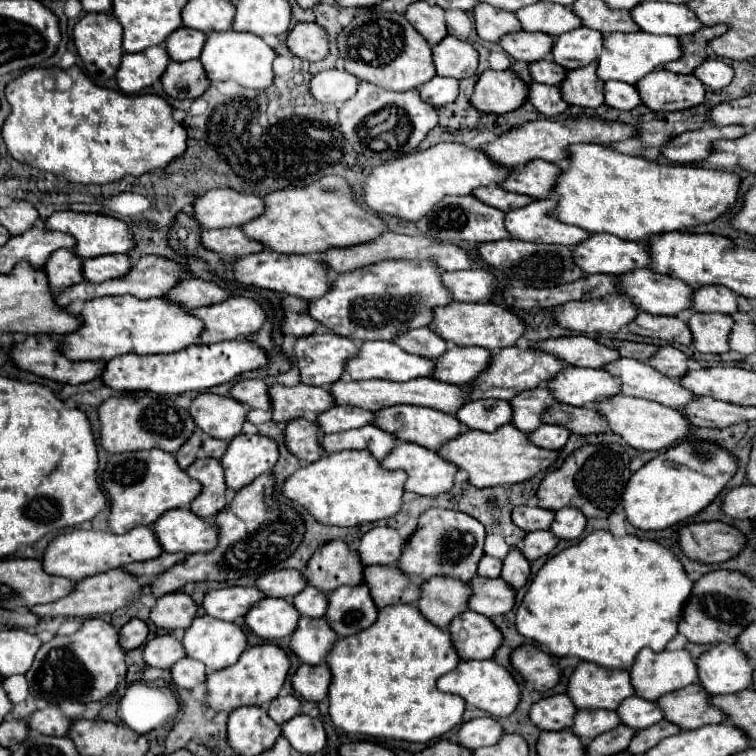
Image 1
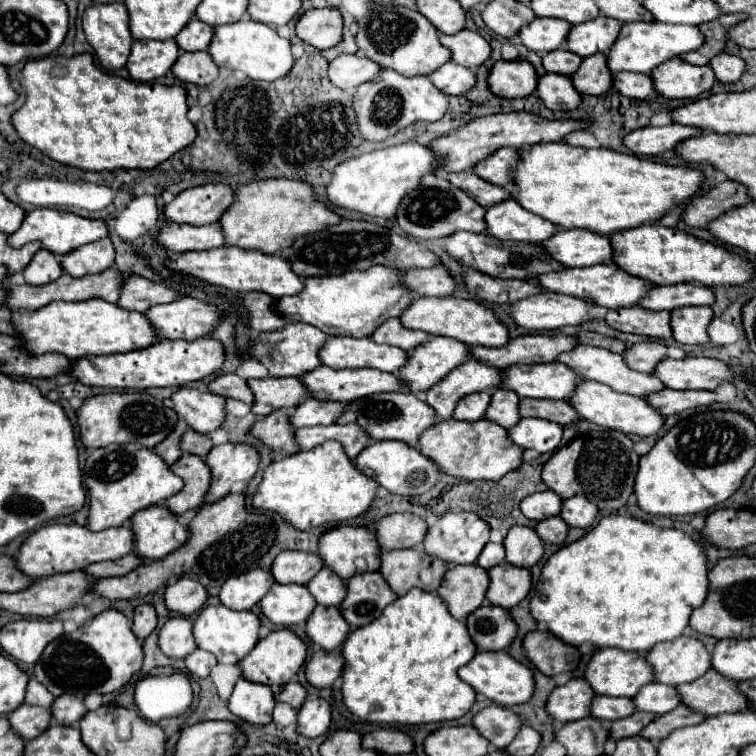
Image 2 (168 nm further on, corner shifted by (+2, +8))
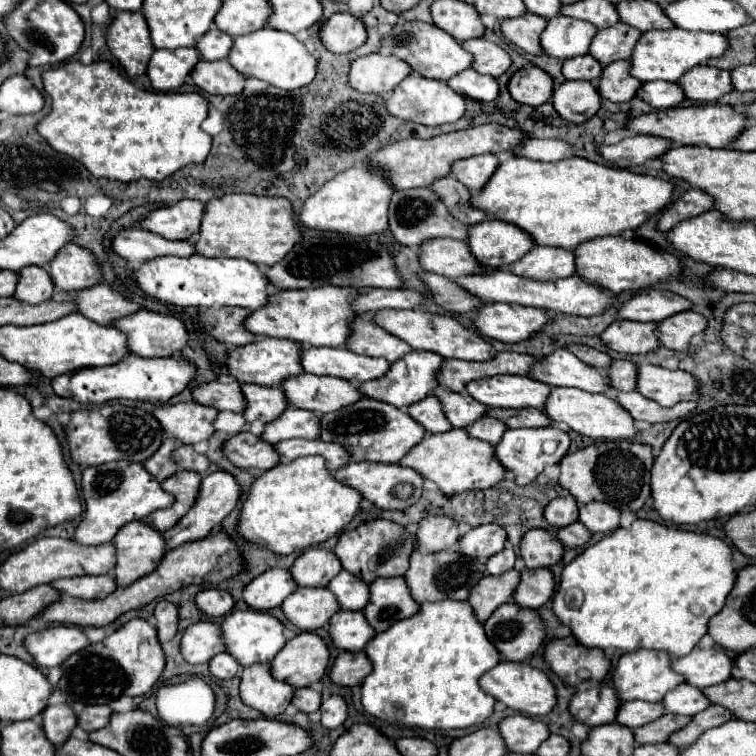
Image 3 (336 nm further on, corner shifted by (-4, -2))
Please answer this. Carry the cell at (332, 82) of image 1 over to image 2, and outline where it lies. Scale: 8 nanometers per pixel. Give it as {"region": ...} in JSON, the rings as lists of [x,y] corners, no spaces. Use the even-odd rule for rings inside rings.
{"region":[[[343,54],[329,62],[329,80],[343,90],[355,90],[359,84],[373,80],[381,68],[357,54]]]}

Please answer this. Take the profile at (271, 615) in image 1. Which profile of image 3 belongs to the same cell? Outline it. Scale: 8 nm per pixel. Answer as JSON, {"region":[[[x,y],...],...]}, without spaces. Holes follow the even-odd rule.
{"region":[[[297,588],[285,598],[283,612],[297,628],[313,632],[339,612],[339,604],[329,588]]]}

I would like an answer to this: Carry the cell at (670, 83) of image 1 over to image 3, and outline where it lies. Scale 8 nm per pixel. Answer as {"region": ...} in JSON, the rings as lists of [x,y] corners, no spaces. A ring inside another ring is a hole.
{"region":[[[695,66],[679,82],[685,90],[685,96],[699,102],[713,102],[733,90],[731,74],[713,66]]]}

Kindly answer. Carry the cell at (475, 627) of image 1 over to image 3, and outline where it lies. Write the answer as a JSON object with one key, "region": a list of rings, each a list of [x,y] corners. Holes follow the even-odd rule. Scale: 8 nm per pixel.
{"region":[[[515,602],[499,606],[493,612],[493,616],[485,622],[485,632],[487,632],[489,640],[497,646],[501,656],[505,660],[511,660],[511,662],[531,660],[533,654],[541,648],[541,644],[545,640],[545,624],[543,624],[539,612],[523,608],[523,606],[517,606]]]}

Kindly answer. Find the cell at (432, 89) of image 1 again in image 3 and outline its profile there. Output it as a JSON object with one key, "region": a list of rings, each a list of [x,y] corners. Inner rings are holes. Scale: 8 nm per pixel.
{"region":[[[473,68],[463,70],[455,78],[451,78],[449,86],[453,90],[457,90],[459,94],[465,94],[467,98],[475,98],[475,100],[483,100],[483,102],[491,102],[499,96],[497,78],[493,78],[489,74],[479,74]]]}

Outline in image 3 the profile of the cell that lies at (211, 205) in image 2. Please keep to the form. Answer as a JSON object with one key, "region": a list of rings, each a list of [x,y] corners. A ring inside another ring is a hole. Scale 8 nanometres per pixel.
{"region":[[[179,200],[171,206],[151,210],[139,226],[167,240],[193,240],[203,216],[203,202],[199,200]]]}

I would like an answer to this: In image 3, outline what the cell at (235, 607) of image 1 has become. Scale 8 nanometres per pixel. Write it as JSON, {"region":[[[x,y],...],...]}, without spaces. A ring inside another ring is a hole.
{"region":[[[271,568],[257,576],[243,592],[243,600],[255,610],[271,610],[283,604],[283,600],[297,590],[289,570]]]}

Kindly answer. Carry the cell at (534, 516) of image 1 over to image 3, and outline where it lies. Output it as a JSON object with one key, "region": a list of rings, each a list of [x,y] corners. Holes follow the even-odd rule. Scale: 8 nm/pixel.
{"region":[[[571,494],[559,496],[545,508],[545,518],[553,528],[563,528],[579,520],[579,506]]]}

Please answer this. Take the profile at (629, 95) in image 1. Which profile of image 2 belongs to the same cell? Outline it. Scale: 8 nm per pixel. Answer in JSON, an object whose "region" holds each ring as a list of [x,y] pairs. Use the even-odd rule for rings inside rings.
{"region":[[[631,72],[613,74],[613,88],[629,98],[647,98],[653,92],[653,84],[647,74],[631,74]]]}

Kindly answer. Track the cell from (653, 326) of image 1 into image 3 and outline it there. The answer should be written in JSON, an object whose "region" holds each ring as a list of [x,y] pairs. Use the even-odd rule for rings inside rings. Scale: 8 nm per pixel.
{"region":[[[615,320],[603,334],[601,342],[619,354],[647,354],[657,350],[657,334],[653,334],[655,324]]]}

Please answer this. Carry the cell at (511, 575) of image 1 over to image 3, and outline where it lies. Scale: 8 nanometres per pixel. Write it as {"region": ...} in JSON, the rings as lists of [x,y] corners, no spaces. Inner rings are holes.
{"region":[[[543,528],[529,530],[521,540],[521,556],[527,568],[549,568],[563,558],[565,546]]]}

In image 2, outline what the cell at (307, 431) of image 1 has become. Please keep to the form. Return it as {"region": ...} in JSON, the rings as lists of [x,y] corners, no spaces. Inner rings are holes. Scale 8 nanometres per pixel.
{"region":[[[285,410],[271,412],[265,420],[257,422],[251,432],[273,450],[275,460],[287,458],[301,450],[299,444],[295,442],[295,428],[291,428],[291,420]]]}

